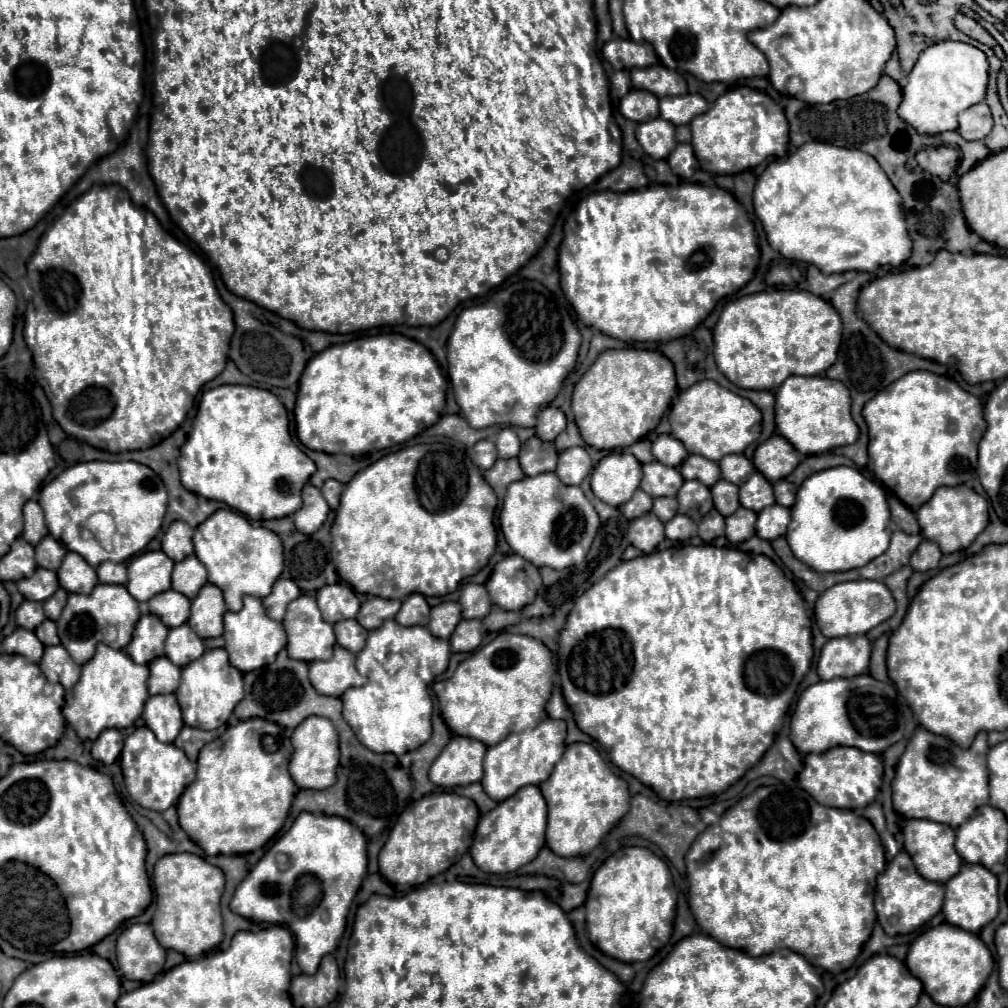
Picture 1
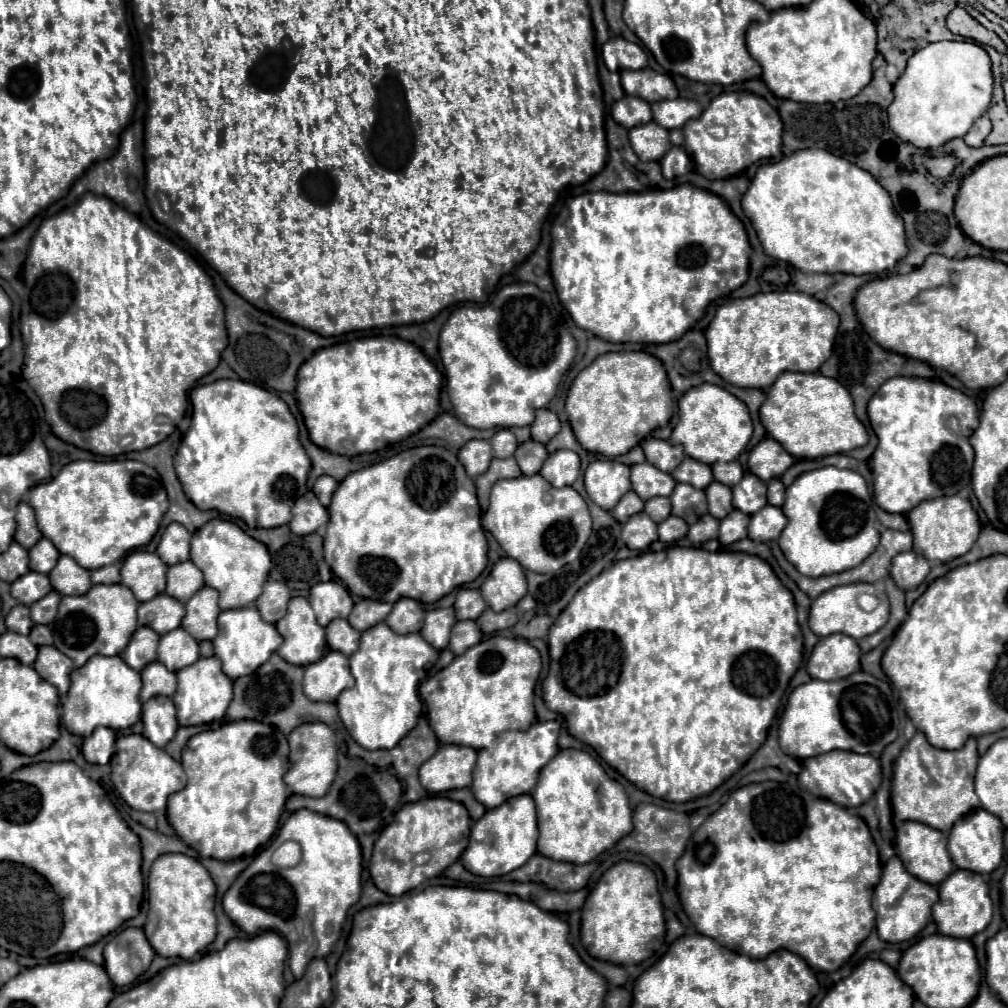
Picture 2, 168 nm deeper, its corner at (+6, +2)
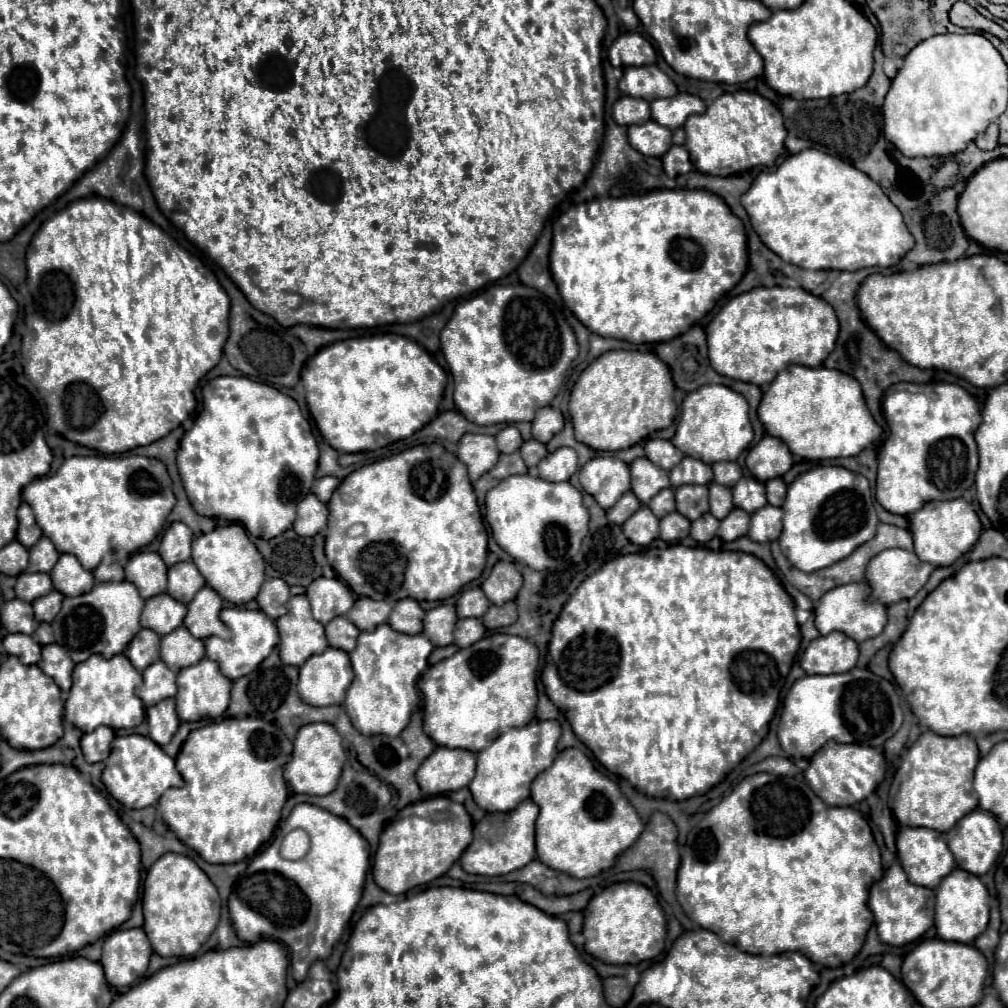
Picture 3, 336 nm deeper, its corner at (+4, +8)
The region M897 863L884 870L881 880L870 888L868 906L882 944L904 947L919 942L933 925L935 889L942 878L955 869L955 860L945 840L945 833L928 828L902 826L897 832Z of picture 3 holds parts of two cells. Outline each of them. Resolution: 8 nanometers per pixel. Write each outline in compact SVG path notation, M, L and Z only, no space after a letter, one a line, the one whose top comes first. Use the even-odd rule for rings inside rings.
M902 826L897 832L896 846L897 861L912 885L924 886L925 889L935 891L942 878L955 869L955 860L945 840L945 833L928 828Z
M898 862L884 870L881 880L872 884L868 906L878 930L878 939L885 945L904 947L910 942L919 942L924 933L935 925L935 891L912 885Z

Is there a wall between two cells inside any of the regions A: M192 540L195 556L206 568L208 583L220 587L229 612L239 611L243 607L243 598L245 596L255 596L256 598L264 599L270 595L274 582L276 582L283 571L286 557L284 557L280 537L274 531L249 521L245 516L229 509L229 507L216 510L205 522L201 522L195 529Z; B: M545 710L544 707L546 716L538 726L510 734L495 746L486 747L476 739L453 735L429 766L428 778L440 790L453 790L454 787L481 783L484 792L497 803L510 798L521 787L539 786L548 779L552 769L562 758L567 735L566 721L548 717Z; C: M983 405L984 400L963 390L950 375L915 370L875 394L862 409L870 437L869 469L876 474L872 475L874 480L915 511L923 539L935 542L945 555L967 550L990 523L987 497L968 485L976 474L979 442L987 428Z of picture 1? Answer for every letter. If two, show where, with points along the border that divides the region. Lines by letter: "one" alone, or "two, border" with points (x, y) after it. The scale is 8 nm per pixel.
A: one
B: two, border (487, 747), (482, 759), (483, 774), (481, 782)
C: two, border (967, 484), (941, 486), (914, 510)

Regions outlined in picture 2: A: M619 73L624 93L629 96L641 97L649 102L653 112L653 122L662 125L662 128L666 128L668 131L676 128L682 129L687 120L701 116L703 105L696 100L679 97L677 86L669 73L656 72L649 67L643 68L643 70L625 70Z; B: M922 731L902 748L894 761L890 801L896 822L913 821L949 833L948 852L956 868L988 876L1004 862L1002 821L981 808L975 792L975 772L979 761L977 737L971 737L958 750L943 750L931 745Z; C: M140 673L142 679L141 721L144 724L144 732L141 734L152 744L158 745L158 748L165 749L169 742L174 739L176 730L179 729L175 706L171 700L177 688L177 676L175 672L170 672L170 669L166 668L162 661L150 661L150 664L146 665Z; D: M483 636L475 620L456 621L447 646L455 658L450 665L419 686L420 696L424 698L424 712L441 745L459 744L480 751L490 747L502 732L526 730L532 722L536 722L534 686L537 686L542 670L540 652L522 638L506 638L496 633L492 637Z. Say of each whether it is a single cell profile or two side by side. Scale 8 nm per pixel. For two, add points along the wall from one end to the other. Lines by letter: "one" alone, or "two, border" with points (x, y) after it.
A: two, border (678, 97), (659, 99), (651, 104)
B: two, border (980, 807), (961, 816), (953, 824), (949, 832)
C: two, border (170, 697), (157, 694), (150, 696), (142, 703)
D: two, border (483, 638), (471, 647), (468, 647), (461, 654), (455, 655)

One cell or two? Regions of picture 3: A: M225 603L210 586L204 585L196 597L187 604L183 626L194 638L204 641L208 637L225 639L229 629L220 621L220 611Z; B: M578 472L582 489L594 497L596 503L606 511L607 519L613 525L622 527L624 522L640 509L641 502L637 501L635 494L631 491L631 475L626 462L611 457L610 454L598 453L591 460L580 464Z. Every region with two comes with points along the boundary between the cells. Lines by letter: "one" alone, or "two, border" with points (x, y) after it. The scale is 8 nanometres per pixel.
A: one
B: two, border (630, 491), (626, 491), (606, 511)

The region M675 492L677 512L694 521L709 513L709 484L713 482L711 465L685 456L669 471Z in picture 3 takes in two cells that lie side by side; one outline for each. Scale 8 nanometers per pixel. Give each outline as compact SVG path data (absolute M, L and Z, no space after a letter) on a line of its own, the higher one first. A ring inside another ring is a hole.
M685 456L684 459L669 471L670 483L673 489L686 484L709 485L713 482L711 465Z
M686 484L674 489L677 512L694 521L709 513L709 485Z

